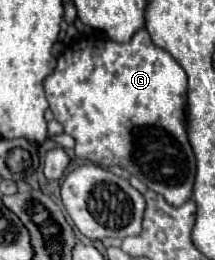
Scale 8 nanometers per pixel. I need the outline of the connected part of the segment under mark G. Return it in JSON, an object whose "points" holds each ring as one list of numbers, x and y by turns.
{"points":[[144,28,122,44,114,40,78,40,58,58,54,72,44,78,44,92,54,120,58,120,64,126,64,132,76,140,74,154,106,168,122,166,150,190,162,194,172,206,180,206,192,196,196,174,196,160,184,128,186,86,188,80,182,66,178,66,166,50,158,48]]}

